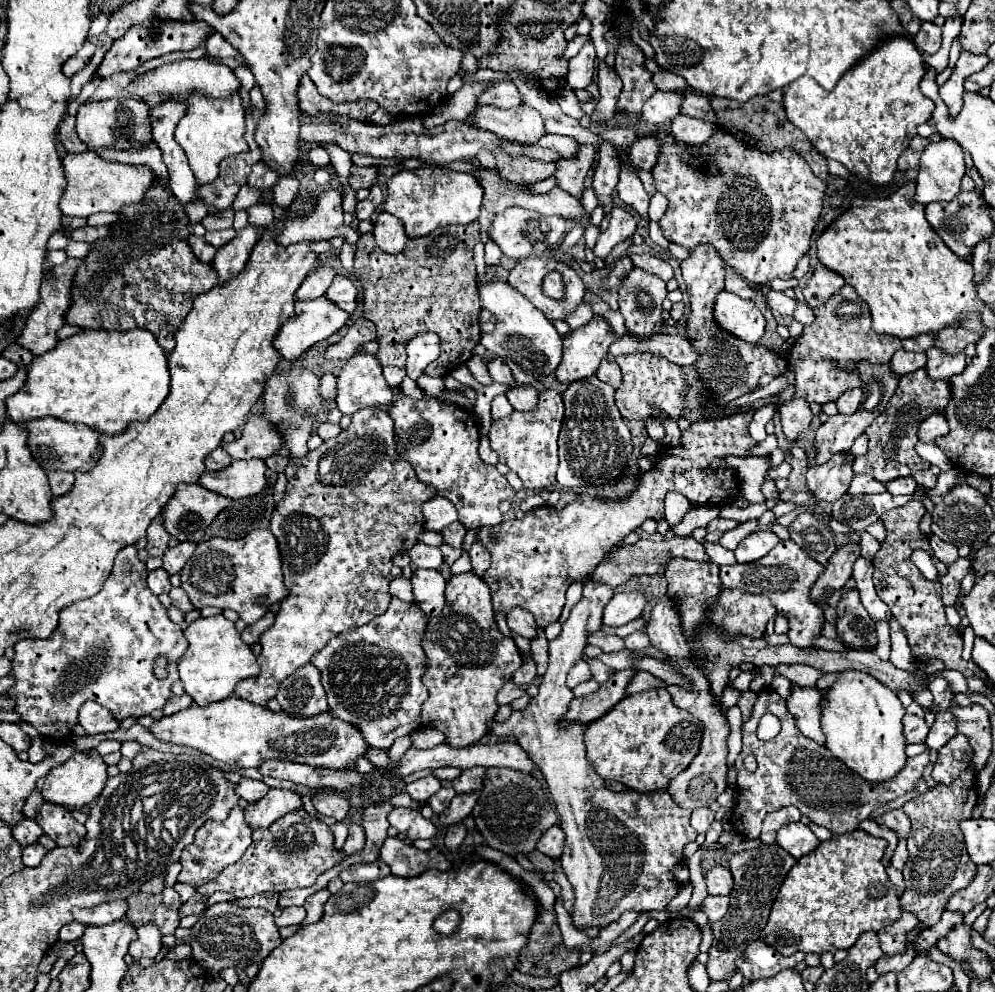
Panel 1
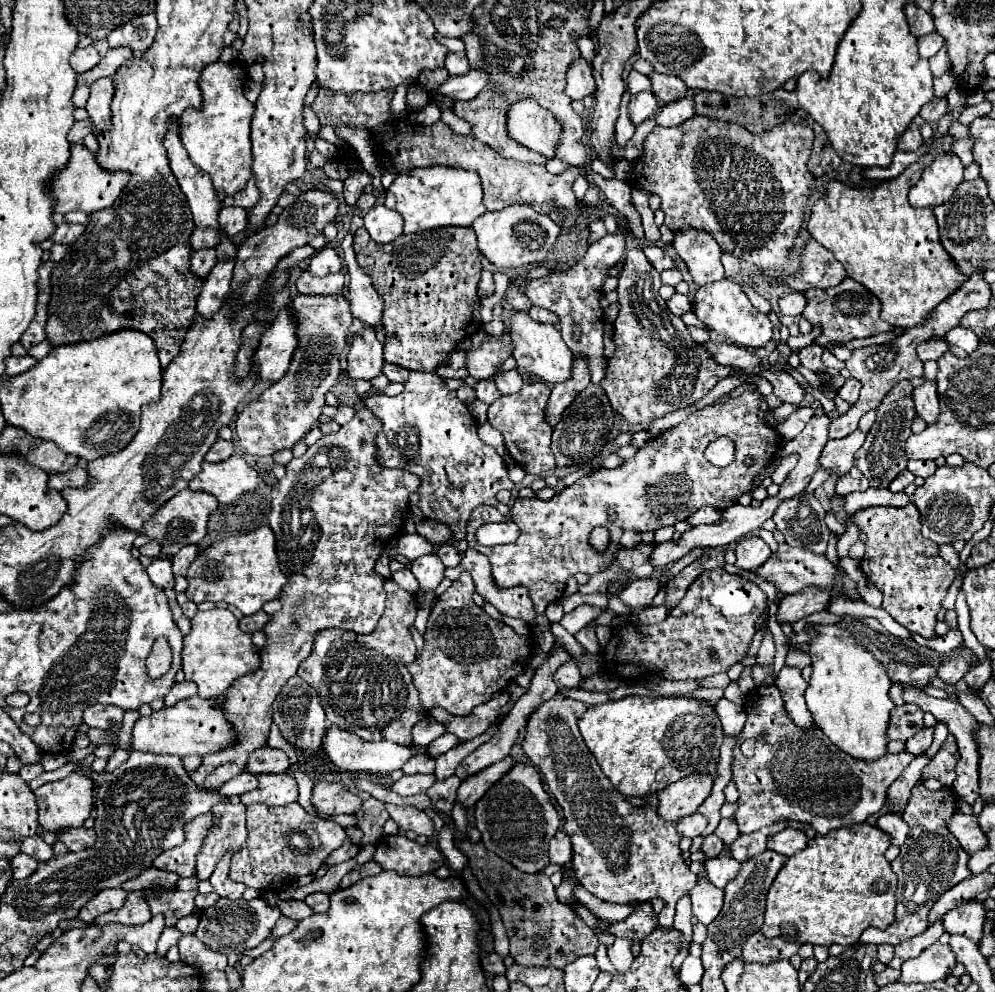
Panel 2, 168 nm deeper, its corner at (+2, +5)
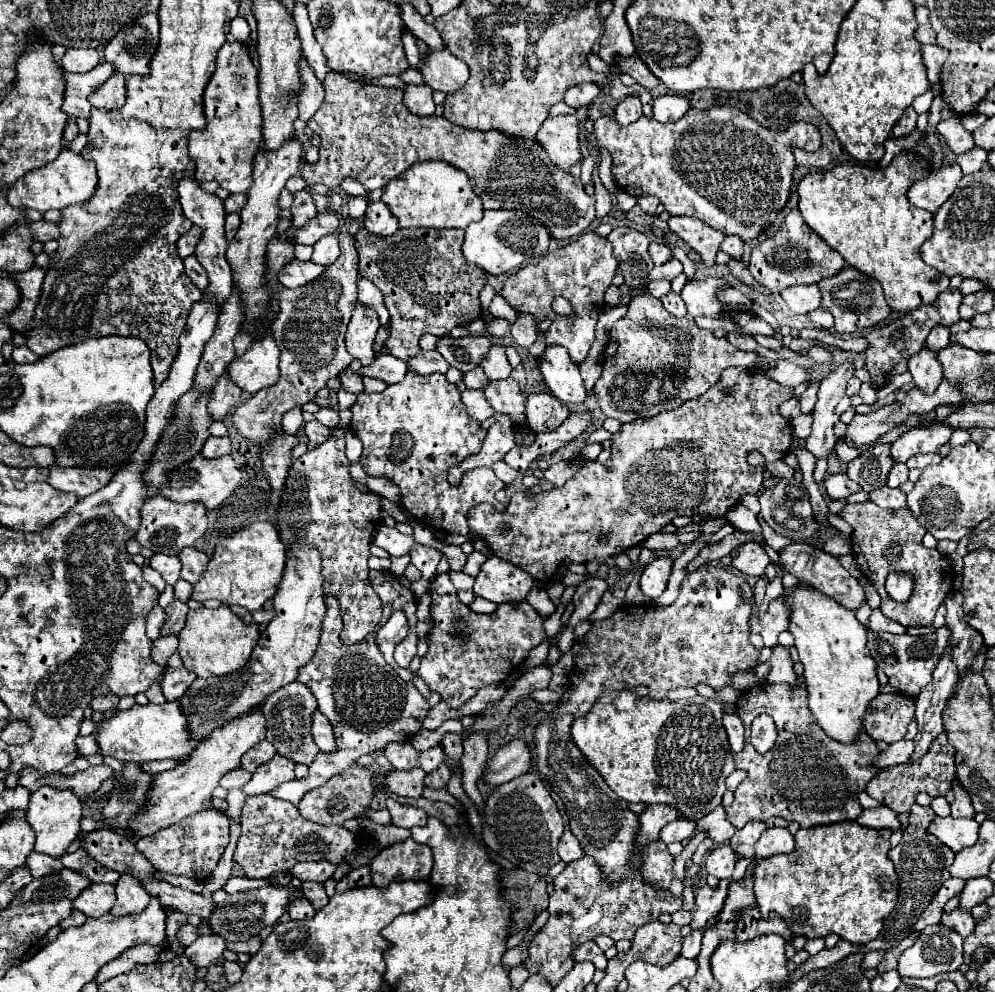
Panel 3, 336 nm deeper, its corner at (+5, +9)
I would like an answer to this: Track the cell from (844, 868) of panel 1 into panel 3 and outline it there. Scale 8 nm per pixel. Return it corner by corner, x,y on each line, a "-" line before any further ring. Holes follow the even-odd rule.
838,822
816,828
800,828
796,832
796,848
790,854
776,854
772,858
762,858
754,866
754,896
762,916
772,910
778,912
794,936
822,938
828,934
838,934
852,944
866,944
874,940
886,916
898,904
898,874
894,864
888,860
892,830
874,830
854,822

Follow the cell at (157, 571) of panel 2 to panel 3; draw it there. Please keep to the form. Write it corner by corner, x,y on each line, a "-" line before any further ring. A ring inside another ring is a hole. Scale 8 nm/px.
154,554
150,558
150,566
162,574
166,584
174,586
180,578
180,560
178,556
166,556
166,554

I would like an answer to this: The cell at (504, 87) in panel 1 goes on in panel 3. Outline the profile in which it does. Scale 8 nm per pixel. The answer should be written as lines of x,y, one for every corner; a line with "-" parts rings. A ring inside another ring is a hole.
428,48
428,60
420,60
416,70
432,90
446,94
460,90
470,76
468,66
448,48

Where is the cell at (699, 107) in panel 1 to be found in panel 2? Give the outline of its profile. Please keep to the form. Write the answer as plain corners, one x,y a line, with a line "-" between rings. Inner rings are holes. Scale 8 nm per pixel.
653,72
651,84
653,84
653,94
665,104
673,104
675,100
687,96
687,86
683,84
683,80
679,80
679,76
665,76

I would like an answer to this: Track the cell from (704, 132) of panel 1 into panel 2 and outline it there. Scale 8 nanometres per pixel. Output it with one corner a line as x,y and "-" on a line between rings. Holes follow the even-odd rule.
687,96
683,100
673,102
673,104
665,104
657,112
655,120
657,120
659,126
679,126
679,124
683,124
685,120
689,120
693,116
695,116
695,102
693,102
691,96

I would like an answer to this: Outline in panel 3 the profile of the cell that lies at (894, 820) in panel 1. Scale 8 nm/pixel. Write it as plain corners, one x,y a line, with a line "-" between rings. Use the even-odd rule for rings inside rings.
950,642
944,648
944,656
940,658
938,666
932,672
932,682
922,688
922,692
916,696
916,722
918,722
918,734
914,738
914,754
910,760
920,758
928,752
932,740
942,732
942,710
946,706
946,700
952,696
954,684
958,680
956,664
952,664
952,646

